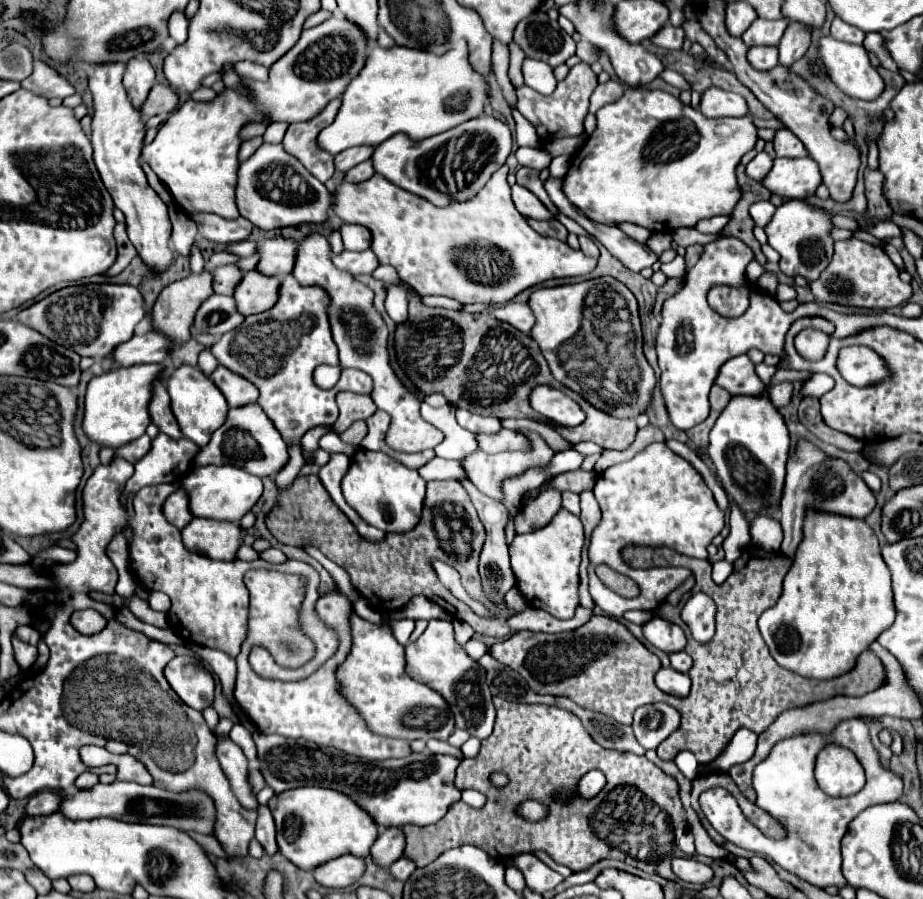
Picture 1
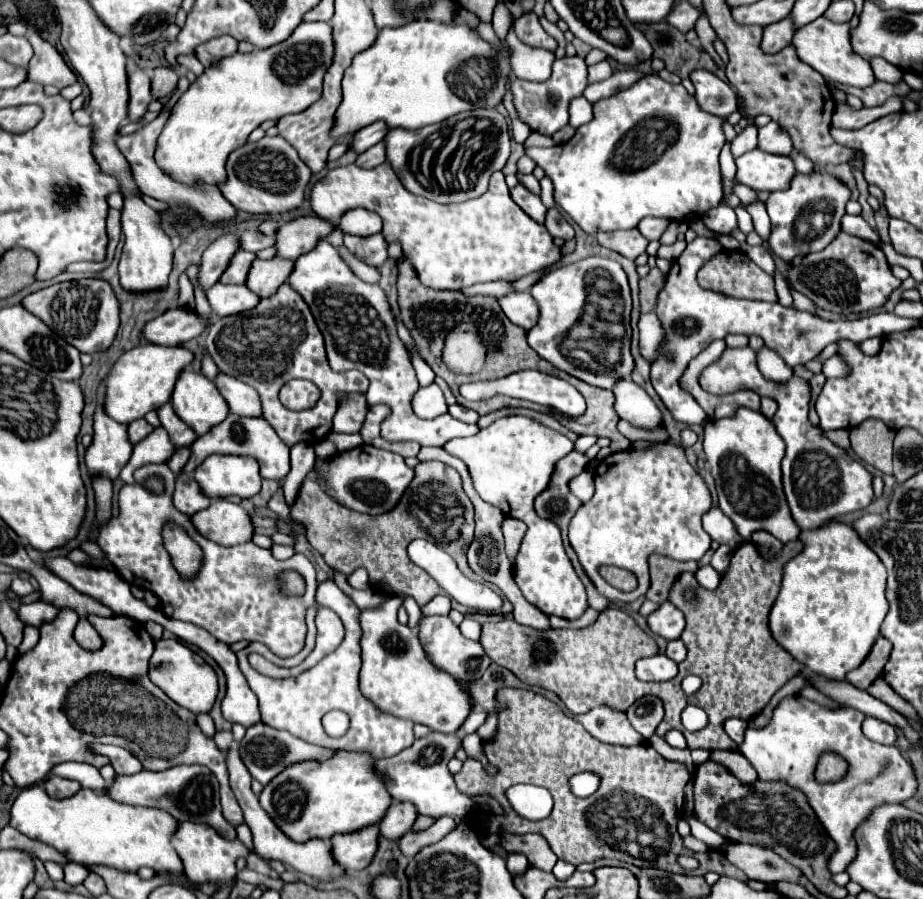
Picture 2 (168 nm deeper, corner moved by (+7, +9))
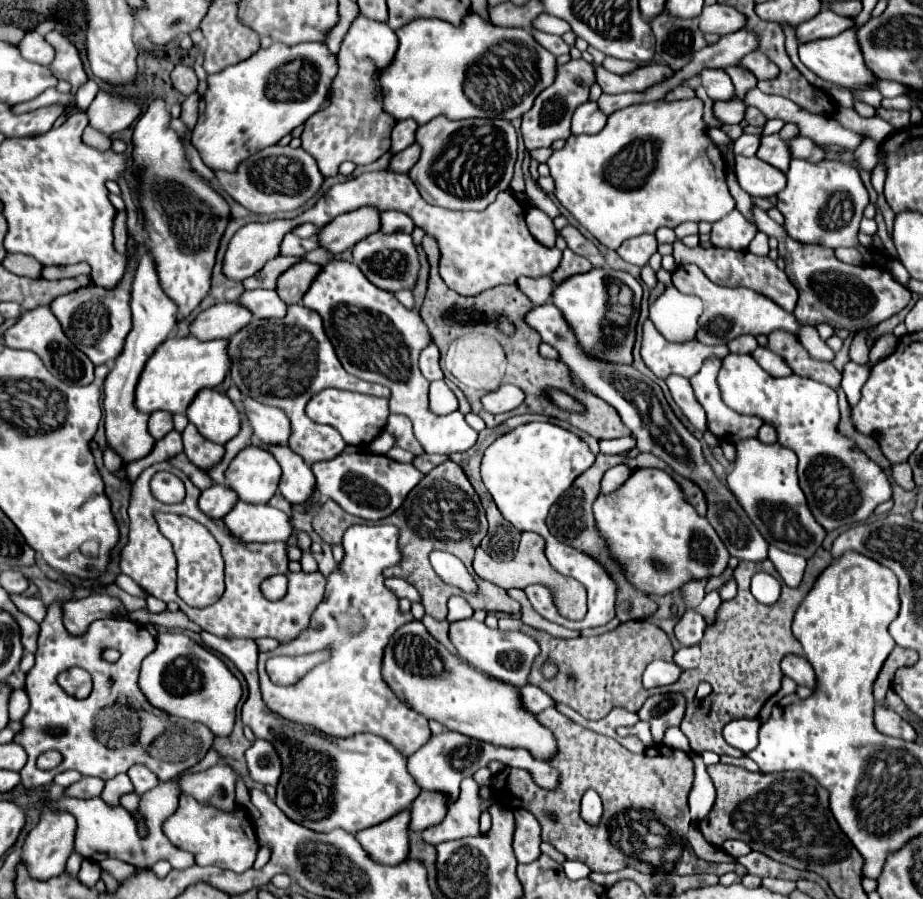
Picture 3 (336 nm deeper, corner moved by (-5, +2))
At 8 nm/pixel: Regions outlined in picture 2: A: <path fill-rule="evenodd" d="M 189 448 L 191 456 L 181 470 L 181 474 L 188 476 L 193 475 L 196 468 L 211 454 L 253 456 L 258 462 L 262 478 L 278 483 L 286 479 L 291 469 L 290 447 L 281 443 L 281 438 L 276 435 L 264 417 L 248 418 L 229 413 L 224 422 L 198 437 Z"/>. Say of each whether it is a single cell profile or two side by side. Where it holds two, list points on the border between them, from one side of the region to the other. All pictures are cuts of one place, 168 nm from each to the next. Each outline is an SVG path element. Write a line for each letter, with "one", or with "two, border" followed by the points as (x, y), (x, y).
A: one

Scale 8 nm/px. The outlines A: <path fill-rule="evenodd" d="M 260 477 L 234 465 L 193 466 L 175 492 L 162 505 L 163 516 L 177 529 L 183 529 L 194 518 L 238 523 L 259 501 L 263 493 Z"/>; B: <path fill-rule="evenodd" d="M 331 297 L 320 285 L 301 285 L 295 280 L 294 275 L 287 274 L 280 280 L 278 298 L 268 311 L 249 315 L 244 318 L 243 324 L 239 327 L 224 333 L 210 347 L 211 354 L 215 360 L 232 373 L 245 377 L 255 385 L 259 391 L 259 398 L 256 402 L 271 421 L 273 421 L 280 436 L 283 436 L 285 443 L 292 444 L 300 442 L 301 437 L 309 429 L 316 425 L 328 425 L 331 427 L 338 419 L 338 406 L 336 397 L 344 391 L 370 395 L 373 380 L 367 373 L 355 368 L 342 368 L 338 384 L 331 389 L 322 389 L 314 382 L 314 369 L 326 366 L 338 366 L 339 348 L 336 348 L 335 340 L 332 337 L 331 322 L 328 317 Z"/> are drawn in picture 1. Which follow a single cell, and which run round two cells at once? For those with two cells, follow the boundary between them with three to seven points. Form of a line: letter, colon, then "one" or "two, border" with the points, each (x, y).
A: two, border (179, 487), (186, 492), (188, 510), (193, 518)
B: one

